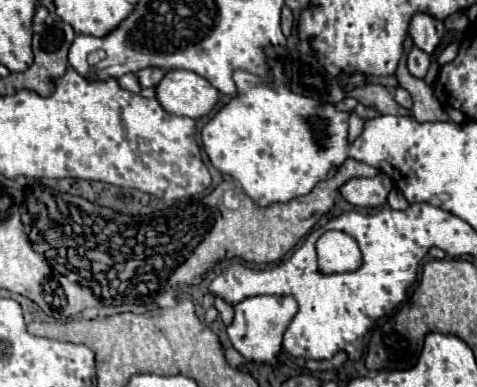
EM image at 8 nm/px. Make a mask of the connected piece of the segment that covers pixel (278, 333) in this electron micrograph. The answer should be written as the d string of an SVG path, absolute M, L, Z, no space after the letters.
M256 295L256 297L244 299L234 307L234 321L228 327L228 337L232 341L232 347L246 361L278 365L278 355L282 351L282 335L296 313L298 313L298 303L294 301L294 297Z

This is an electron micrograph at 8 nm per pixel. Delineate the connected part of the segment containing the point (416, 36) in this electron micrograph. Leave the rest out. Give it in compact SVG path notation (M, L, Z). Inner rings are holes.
M416 13L410 21L410 37L414 39L414 45L426 51L428 55L434 53L440 39L444 35L444 23L440 19L434 19L426 13Z

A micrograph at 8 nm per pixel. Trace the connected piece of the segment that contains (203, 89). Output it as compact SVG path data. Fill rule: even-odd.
M172 69L156 85L156 99L168 113L198 119L216 105L218 91L192 71Z

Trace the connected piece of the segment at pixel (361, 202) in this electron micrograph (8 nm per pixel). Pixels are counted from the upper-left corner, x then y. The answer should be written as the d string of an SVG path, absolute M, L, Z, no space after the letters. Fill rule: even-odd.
M378 173L376 177L370 177L370 179L356 177L356 179L346 181L340 187L340 193L352 205L376 209L376 207L386 205L386 199L388 199L388 193L392 191L392 187L394 185L390 183L390 179L384 173Z

